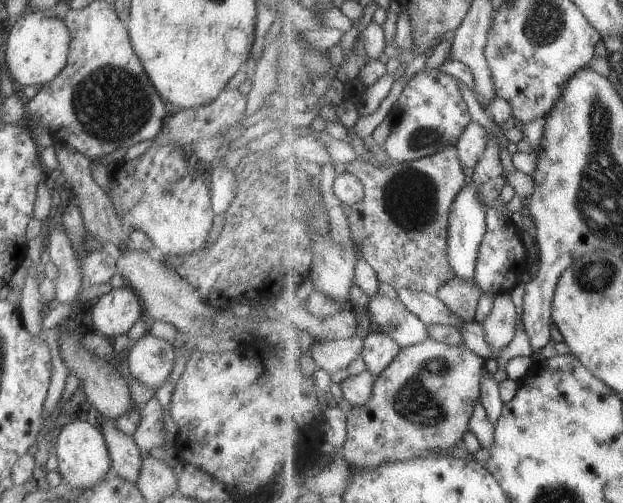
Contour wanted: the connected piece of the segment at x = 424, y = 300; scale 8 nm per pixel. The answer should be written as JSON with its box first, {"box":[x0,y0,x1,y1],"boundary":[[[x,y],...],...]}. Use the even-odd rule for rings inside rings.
{"box":[397,288,464,327],"boundary":[[[405,288],[398,292],[397,298],[428,326],[441,324],[456,327],[464,323],[436,294]]]}

